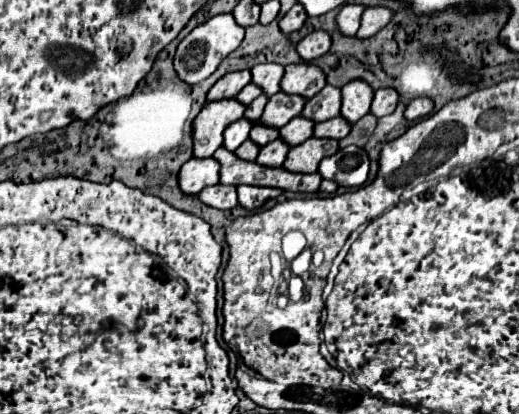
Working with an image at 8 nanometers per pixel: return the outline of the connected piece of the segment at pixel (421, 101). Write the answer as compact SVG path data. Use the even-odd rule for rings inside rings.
M421 96L421 98L415 98L415 100L409 102L409 106L405 110L405 118L407 120L417 120L417 118L423 118L431 112L433 112L433 100L427 98L427 96Z

